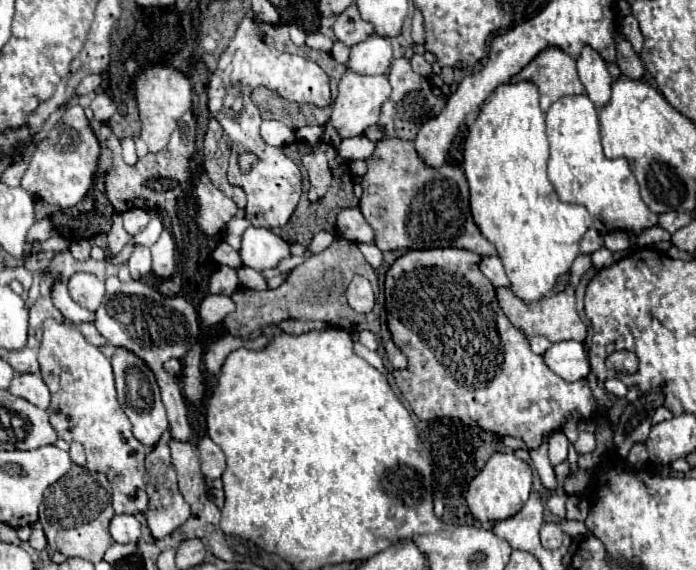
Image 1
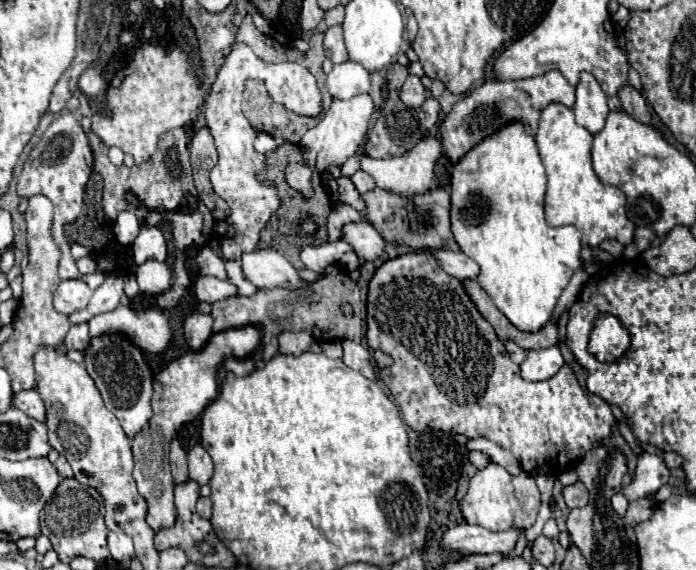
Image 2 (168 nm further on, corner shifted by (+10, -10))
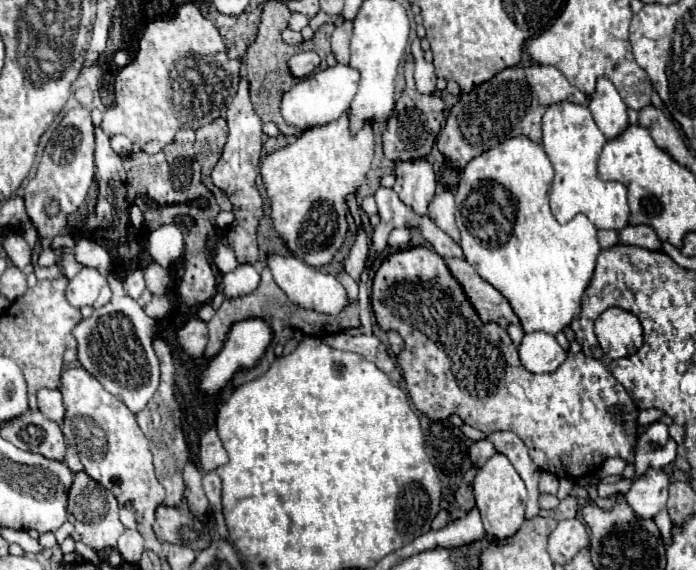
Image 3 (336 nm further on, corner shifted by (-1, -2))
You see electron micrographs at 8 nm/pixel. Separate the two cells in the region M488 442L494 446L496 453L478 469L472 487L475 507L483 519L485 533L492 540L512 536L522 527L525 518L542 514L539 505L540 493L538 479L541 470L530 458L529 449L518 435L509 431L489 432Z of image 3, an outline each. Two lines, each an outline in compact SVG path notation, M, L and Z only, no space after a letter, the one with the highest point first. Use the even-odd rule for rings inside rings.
M509 431L489 432L486 436L488 442L494 446L496 453L504 454L510 459L515 470L518 471L528 491L528 502L525 510L525 518L542 514L539 505L540 493L538 490L538 479L541 470L530 458L529 449L518 435Z
M500 453L491 456L486 464L478 469L472 487L475 507L478 507L483 519L485 533L492 540L508 538L518 532L525 520L528 491L524 480L507 456Z

